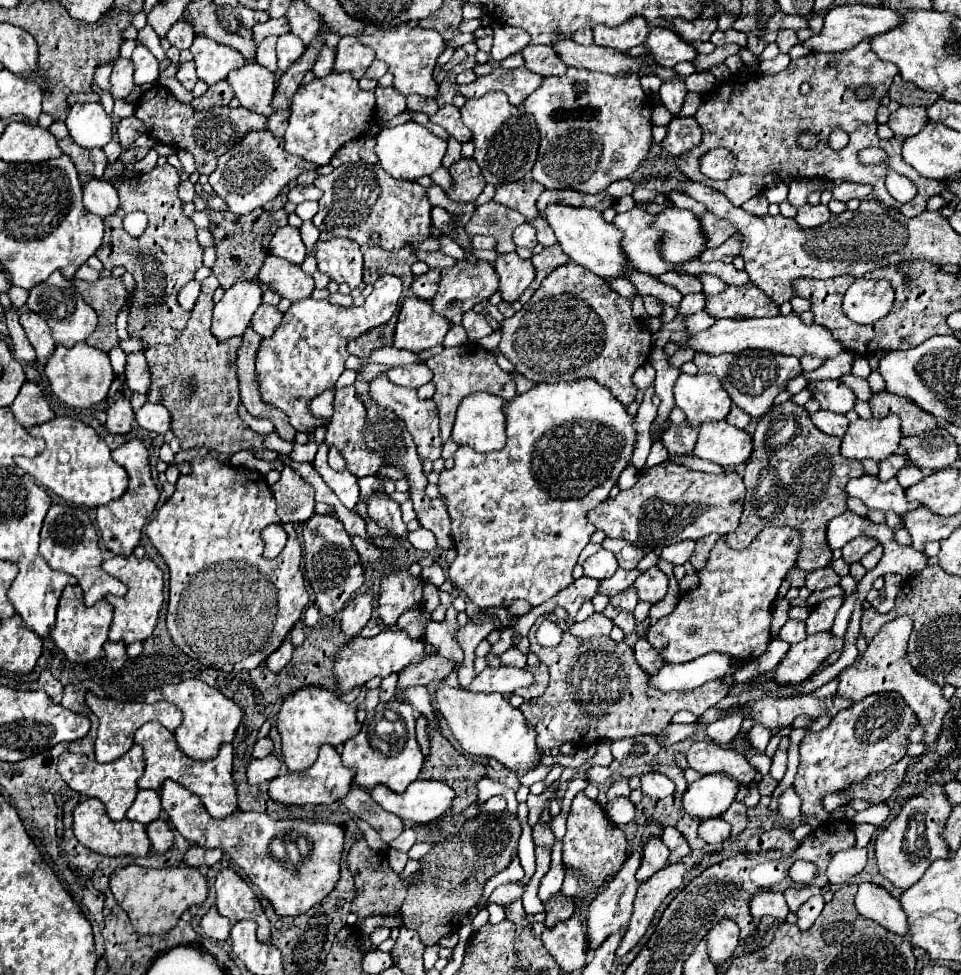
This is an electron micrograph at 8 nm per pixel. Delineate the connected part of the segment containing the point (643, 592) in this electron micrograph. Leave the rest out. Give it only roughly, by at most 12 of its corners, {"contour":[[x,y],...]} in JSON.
{"contour":[[649,568],[637,578],[641,602],[655,604],[667,592],[667,576]]}

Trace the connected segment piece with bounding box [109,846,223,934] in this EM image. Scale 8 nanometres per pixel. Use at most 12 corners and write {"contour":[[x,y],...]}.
{"contour":[[191,846],[177,868],[125,866],[109,886],[137,934],[167,934],[207,898]]}

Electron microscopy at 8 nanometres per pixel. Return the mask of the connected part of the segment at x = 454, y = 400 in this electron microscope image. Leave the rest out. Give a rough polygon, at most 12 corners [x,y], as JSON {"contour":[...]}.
{"contour":[[467,342],[429,358],[441,438],[475,392],[511,400],[515,380]]}

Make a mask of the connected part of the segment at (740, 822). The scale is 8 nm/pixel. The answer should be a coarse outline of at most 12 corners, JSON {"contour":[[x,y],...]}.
{"contour":[[733,802],[721,818],[731,824],[731,836],[747,826],[747,808]]}

